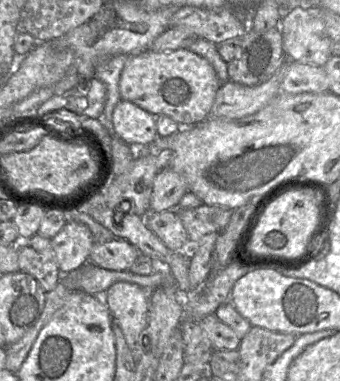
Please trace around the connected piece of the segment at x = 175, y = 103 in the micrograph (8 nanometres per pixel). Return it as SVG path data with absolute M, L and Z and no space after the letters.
M186 48L171 51L145 50L129 56L119 80L119 93L122 100L130 101L154 115L172 118L182 127L191 127L208 118L216 93L222 85L208 60Z

